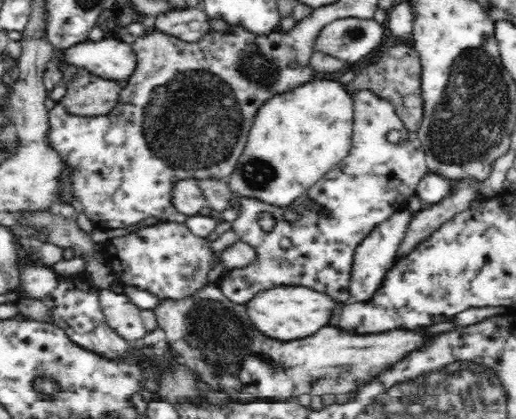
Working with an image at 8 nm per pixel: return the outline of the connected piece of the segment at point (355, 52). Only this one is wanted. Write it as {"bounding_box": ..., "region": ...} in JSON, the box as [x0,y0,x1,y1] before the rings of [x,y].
{"bounding_box":[316,18,382,62],"region":[[[341,18],[321,30],[316,46],[317,50],[343,62],[355,62],[376,50],[381,43],[382,33],[381,24],[371,18]]]}

